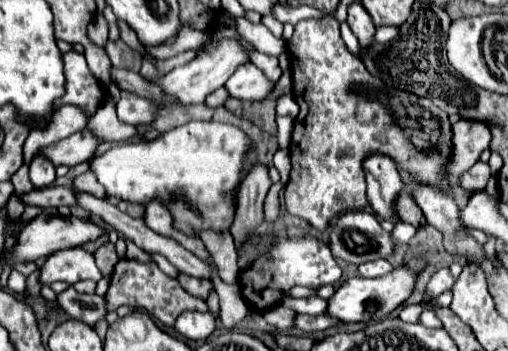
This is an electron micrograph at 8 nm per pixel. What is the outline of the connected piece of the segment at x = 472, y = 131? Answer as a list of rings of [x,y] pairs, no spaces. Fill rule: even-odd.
[[[460,119],[454,123],[454,163],[450,163],[450,179],[458,179],[468,171],[484,149],[490,149],[492,133],[484,121]]]

